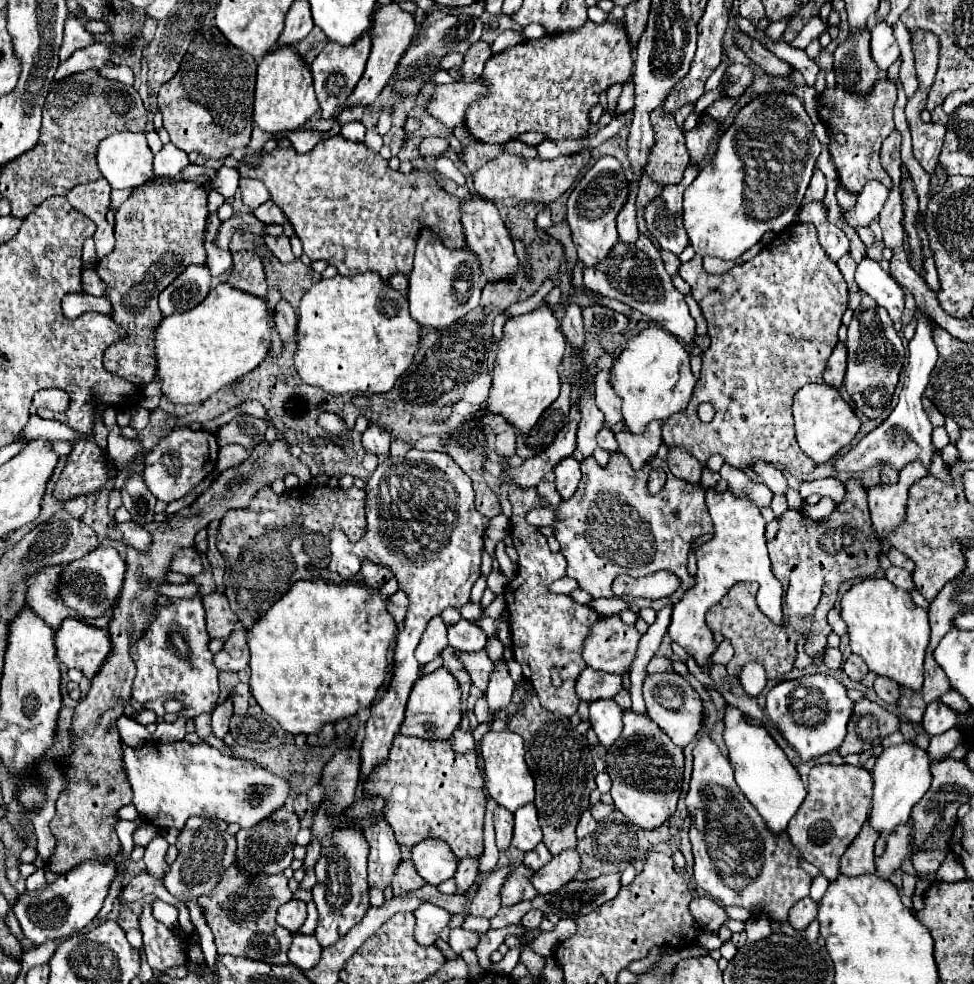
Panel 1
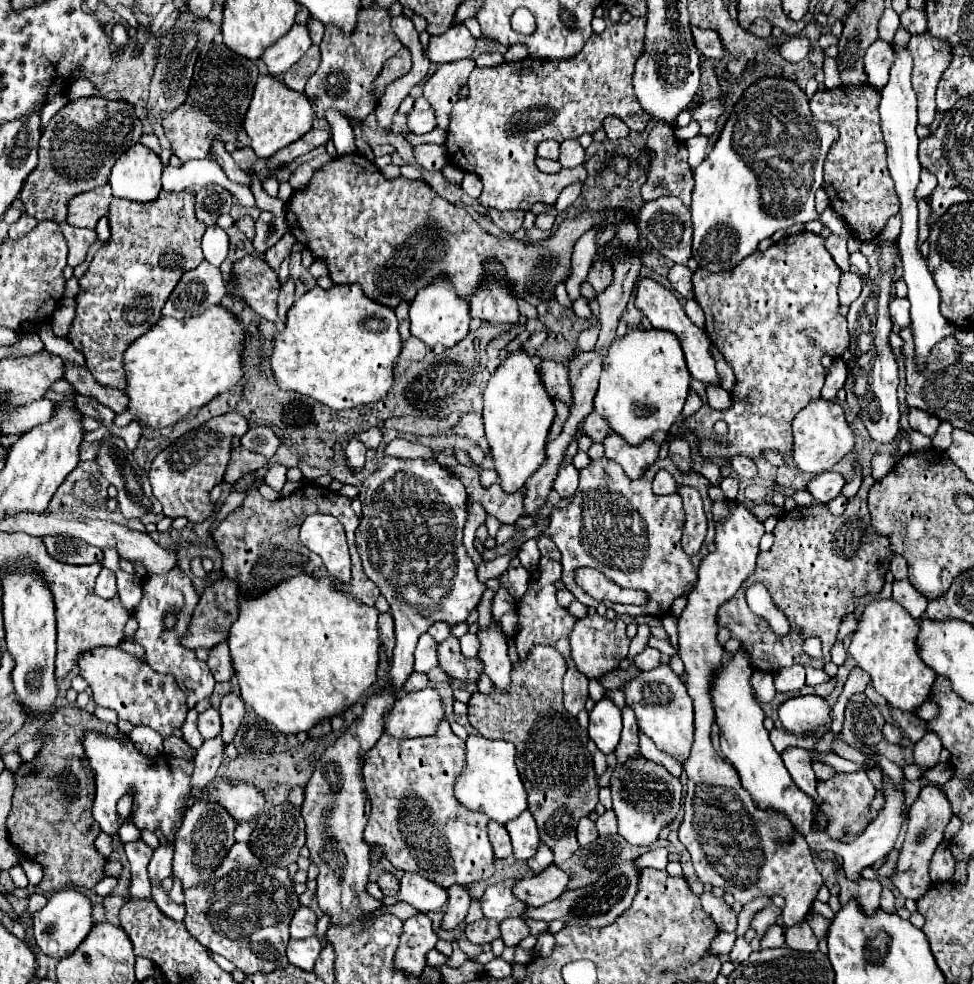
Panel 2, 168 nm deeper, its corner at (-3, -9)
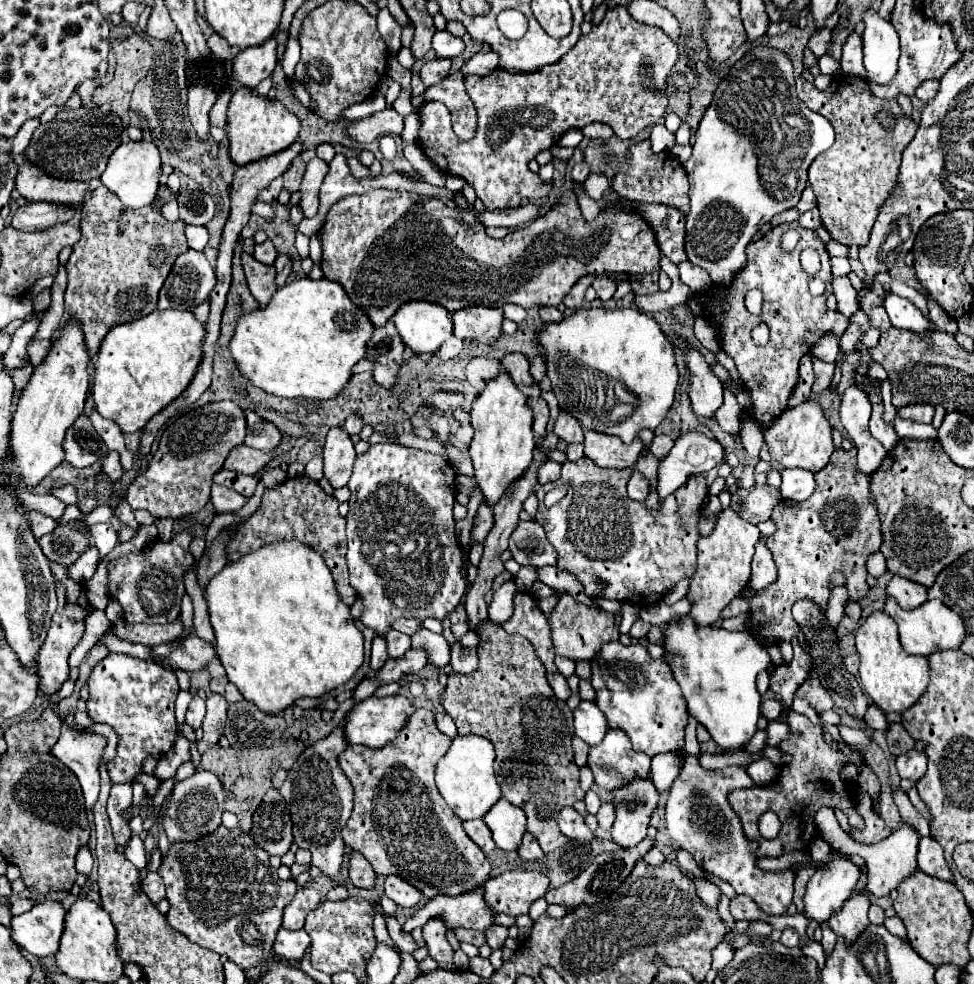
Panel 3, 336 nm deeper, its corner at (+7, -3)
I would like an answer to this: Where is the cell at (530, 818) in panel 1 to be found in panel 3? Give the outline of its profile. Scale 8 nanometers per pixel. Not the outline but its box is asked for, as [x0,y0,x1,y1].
[482,798,526,850]

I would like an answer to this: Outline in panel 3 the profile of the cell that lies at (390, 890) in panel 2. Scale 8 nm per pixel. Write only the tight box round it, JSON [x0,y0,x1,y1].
[348,852,376,888]

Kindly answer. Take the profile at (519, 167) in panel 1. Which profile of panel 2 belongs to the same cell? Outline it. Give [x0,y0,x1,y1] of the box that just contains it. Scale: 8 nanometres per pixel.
[446,18,650,210]

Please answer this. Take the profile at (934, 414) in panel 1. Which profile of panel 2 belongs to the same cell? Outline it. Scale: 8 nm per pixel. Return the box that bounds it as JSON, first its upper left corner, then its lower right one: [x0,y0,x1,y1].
[908,408,940,438]

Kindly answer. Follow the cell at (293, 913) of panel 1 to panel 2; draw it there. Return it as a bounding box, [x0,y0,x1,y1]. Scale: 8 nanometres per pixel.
[290,906,316,938]

